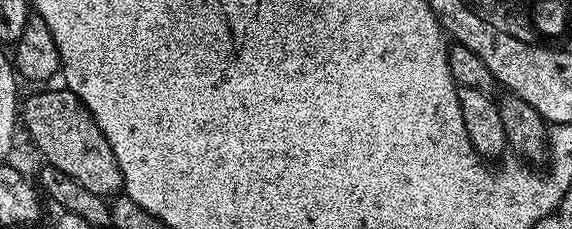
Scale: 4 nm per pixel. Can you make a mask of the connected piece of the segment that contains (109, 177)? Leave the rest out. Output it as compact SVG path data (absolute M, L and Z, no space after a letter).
M66 86L58 87L52 92L35 92L28 100L26 97L22 101L22 127L23 124L27 127L28 138L35 143L36 150L44 156L42 159L46 163L51 164L57 170L62 170L64 174L69 174L69 178L74 178L76 182L81 182L81 186L85 186L85 190L89 190L94 196L114 197L122 189L123 179L121 178L121 166L117 166L117 158L113 154L105 134L101 134L93 114L81 102L81 98L77 98L77 94L70 92Z

